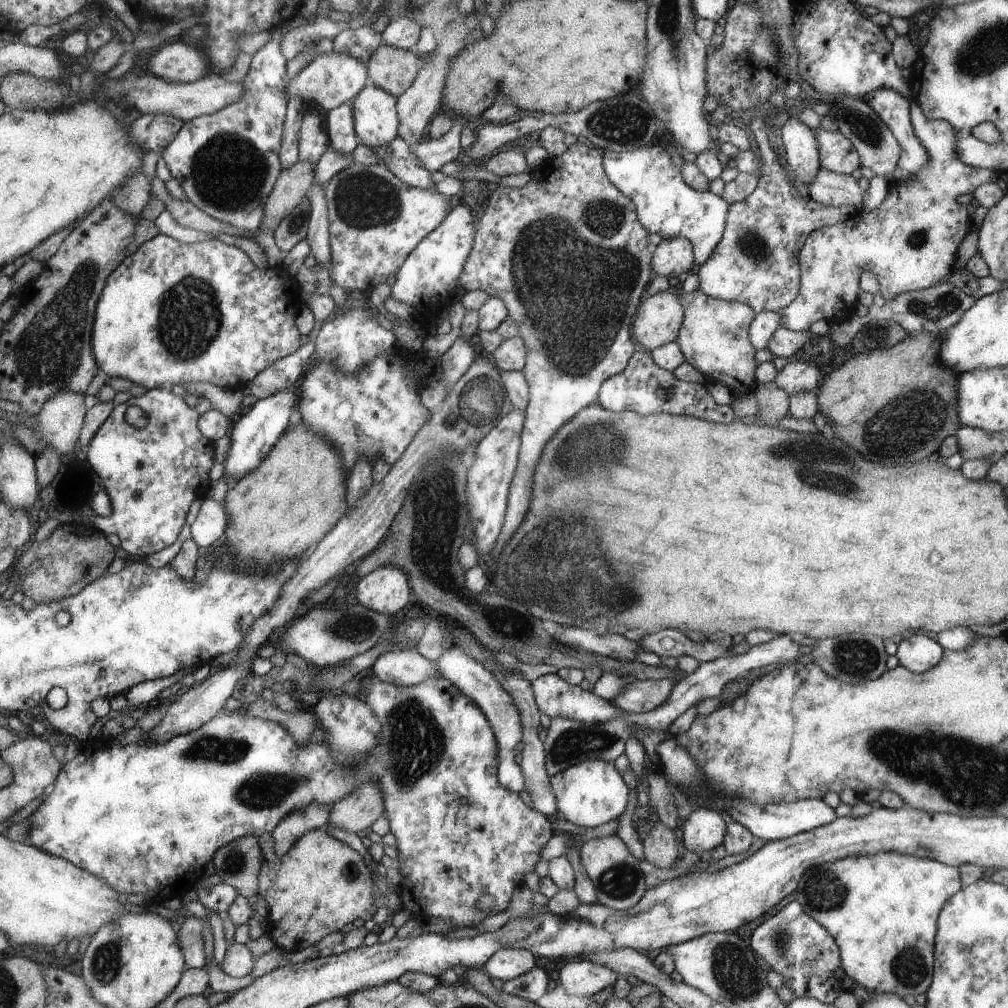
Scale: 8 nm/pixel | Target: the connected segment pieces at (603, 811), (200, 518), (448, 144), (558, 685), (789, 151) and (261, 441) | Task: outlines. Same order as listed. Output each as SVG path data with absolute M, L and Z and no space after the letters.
M590 759L553 774L549 777L549 787L555 796L558 814L578 826L590 828L618 819L625 811L630 790L624 780L614 762Z
M204 497L197 518L190 526L191 539L199 547L208 548L222 534L225 534L227 520L224 504L220 505L218 502Z
M454 122L452 128L443 137L411 144L410 152L426 170L431 173L439 171L443 164L460 159L461 154L465 152L461 147L462 129L460 122Z
M558 672L540 676L532 681L530 686L538 708L551 719L560 717L579 723L597 725L614 720L621 712L624 712L611 701L597 697L593 692L584 691L580 685L571 685Z
M790 115L781 128L781 136L784 138L788 164L795 176L809 186L821 167L815 130L801 122L798 117Z
M294 385L286 391L280 391L270 395L268 398L260 399L252 406L250 412L238 420L230 432L230 448L228 449L226 460L223 462L225 476L229 477L226 482L231 489L248 473L255 471L265 456L272 450L274 444L281 434L285 432L290 414L295 413L293 409L294 400L297 399L293 393Z

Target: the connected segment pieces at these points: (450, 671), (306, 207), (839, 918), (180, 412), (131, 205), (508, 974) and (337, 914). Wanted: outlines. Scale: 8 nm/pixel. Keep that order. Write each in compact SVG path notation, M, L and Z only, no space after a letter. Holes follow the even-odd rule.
M453 645L446 651L443 650L440 658L433 663L440 671L442 677L457 685L459 690L465 693L467 697L470 697L471 700L474 700L487 716L501 747L501 766L497 772L500 783L512 792L525 790L525 774L521 764L517 764L514 759L517 755L516 746L518 746L520 740L524 739L524 729L521 723L521 713L517 705L514 704L513 696L485 665L466 654L458 645Z
M308 196L274 228L275 242L284 253L294 248L300 240L307 238L309 232L312 204Z
M886 851L877 852L871 855L852 855L847 856L832 862L822 863L816 867L809 868L804 875L801 876L800 886L794 892L792 900L800 902L802 908L814 917L820 924L825 925L825 928L832 934L839 948L841 949L842 964L845 971L857 982L858 985L863 986L866 990L874 995L882 993L895 994L902 999L905 996L918 996L922 992L926 992L932 986L932 974L934 972L934 951L935 951L935 936L937 933L937 918L939 912L944 906L948 898L957 894L964 884L961 882L961 869L954 865L947 865L932 859L924 857L917 857L914 855L905 855L899 852Z
M156 387L153 389L148 389L147 392L140 397L130 397L125 403L119 404L114 409L114 414L104 423L104 426L100 428L98 434L94 437L94 440L91 442L91 445L88 448L88 460L90 465L95 470L99 484L108 490L111 494L114 506L115 513L109 517L94 517L95 524L99 529L102 529L107 535L109 534L118 534L122 540L122 548L130 554L130 556L136 556L136 558L146 558L147 556L151 556L155 552L160 552L160 550L164 550L164 548L170 546L176 538L178 538L178 534L180 534L180 530L182 530L182 526L186 524L184 520L186 520L186 514L188 514L188 508L192 506L192 502L196 500L196 494L198 494L198 488L202 488L202 486L206 486L208 484L208 472L210 472L210 468L214 466L214 448L212 448L212 444L208 442L208 439L201 433L201 430L198 430L199 420L198 420L198 412L194 410L194 408L190 408L186 402L184 402L184 398L182 395L174 396L172 391L168 389L163 389L161 387ZM130 406L138 406L144 411L146 414L146 418L148 419L148 424L144 426L144 428L135 428L126 422L126 408L130 408Z
M140 170L125 180L115 198L115 203L130 215L140 216L150 200L152 193L150 188L148 177Z
M504 947L484 963L482 968L490 977L506 982L528 972L534 964L534 955L528 950Z
M325 828L309 830L308 832L306 832L306 834L304 834L304 836L301 836L292 845L292 848L290 848L290 850L288 850L286 854L283 854L282 856L276 854L275 841L272 840L271 833L265 832L259 835L258 837L259 845L261 846L261 851L263 854L263 859L261 862L262 866L258 875L258 893L269 904L266 916L269 925L268 934L271 940L275 943L276 947L280 947L285 952L296 952L298 950L302 950L307 946L316 944L316 942L318 942L318 940L320 940L321 938L324 938L326 934L346 930L350 926L350 924L354 922L354 920L356 920L357 918L363 918L365 921L372 918L376 910L378 910L377 908L374 908L374 904L372 904L372 885L374 884L374 882L372 882L371 868L366 865L366 863L364 863L364 858L358 853L358 851L352 849L349 844L346 844L343 841L332 837L332 835L328 834L328 831Z

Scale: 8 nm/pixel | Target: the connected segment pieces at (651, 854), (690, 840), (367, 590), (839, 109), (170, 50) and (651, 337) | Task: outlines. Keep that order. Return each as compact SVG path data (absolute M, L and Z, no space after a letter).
M662 821L654 823L651 830L643 836L645 860L663 870L678 864L678 840L676 833Z
M698 807L681 825L685 847L698 855L724 842L727 832L722 816L710 807Z
M382 565L363 576L355 592L358 604L388 616L400 615L410 598L411 585L402 571L394 565Z
M844 93L826 98L824 101L828 106L826 115L835 119L839 131L851 140L854 148L860 153L861 166L868 166L877 175L892 173L898 167L902 152L901 144L872 105Z
M172 42L160 48L150 60L145 70L164 80L175 83L189 83L204 77L206 60L202 52L184 42Z
M667 290L646 297L634 320L634 338L640 347L652 352L670 341L676 341L684 322L685 307L680 298Z

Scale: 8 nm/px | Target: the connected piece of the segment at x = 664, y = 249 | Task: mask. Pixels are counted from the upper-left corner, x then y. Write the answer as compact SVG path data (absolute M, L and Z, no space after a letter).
M676 237L663 238L655 246L653 267L657 276L664 279L676 280L680 274L686 274L692 268L694 260L693 244L690 239Z

